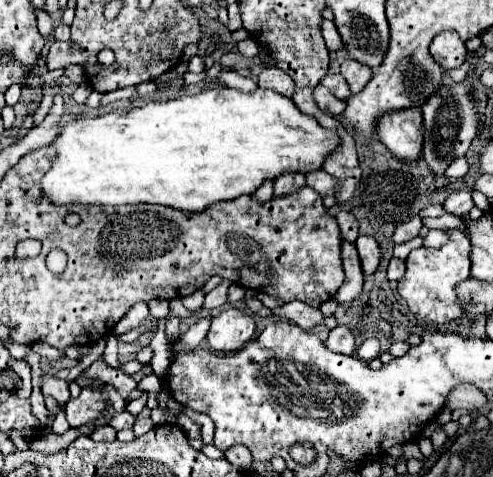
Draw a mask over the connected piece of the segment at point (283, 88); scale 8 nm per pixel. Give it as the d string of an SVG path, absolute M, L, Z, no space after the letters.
M274 66L262 70L262 74L258 76L258 86L260 88L270 88L270 90L286 96L286 98L292 98L294 96L294 88L296 88L294 80L288 74L284 74L282 70L274 68Z

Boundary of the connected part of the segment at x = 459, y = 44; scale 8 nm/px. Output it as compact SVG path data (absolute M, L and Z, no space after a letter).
M446 30L446 32L440 32L432 40L430 54L444 70L452 70L452 68L462 66L462 62L466 60L468 50L466 50L464 42L460 40L460 36L454 30Z

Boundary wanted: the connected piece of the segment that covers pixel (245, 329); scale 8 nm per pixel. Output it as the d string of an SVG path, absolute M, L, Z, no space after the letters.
M222 310L212 318L208 344L216 352L234 352L254 336L254 330L254 318L244 310Z

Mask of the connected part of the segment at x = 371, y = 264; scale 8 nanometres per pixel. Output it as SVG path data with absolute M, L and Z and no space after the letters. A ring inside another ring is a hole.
M358 236L356 250L360 254L364 274L372 274L380 262L380 246L378 246L376 238L374 236Z

